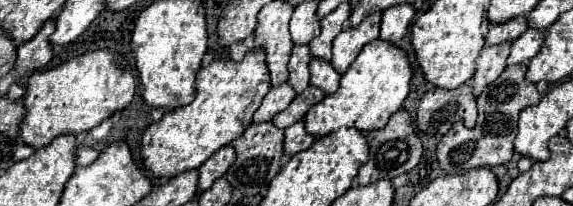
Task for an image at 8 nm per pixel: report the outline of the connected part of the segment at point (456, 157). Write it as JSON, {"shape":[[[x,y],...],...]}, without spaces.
{"shape":[[[510,65],[496,79],[494,85],[482,91],[478,97],[478,121],[476,127],[464,127],[464,121],[458,121],[450,127],[450,131],[440,139],[436,147],[438,163],[446,173],[464,173],[476,167],[492,167],[504,165],[512,159],[514,153],[514,137],[518,127],[518,115],[524,107],[540,103],[542,95],[534,83],[526,79],[526,65]]]}

